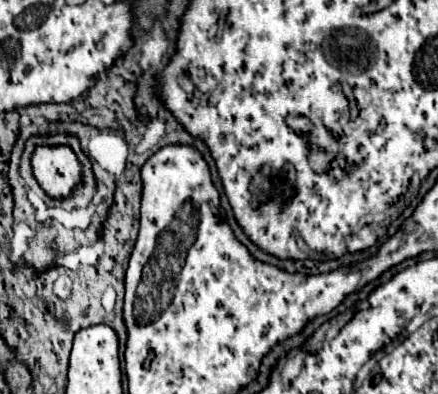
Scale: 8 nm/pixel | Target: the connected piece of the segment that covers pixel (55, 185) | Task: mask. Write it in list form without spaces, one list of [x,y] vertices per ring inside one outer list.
[[[35,145],[33,177],[51,199],[67,199],[83,181],[83,165],[69,145]]]

